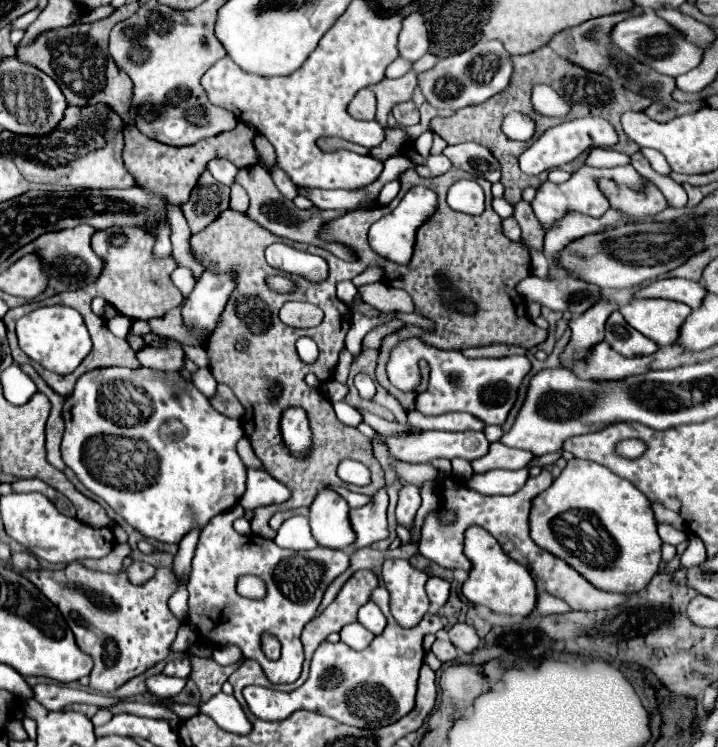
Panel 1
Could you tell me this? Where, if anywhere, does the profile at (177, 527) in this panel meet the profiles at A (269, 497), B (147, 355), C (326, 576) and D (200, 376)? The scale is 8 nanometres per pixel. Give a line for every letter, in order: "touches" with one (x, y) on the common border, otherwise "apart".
A: touches (245, 486)
B: touches (159, 369)
C: touches (218, 514)
D: touches (198, 389)

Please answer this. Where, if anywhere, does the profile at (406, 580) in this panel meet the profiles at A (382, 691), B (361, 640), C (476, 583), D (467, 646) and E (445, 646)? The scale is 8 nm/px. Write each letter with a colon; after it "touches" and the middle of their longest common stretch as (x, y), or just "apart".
A: touches (393, 615)
B: apart
C: apart
D: apart
E: apart

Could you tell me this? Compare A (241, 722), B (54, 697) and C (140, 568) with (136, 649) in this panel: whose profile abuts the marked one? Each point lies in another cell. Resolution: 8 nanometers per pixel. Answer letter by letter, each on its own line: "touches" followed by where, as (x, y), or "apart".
A: apart
B: touches (100, 692)
C: touches (137, 584)

